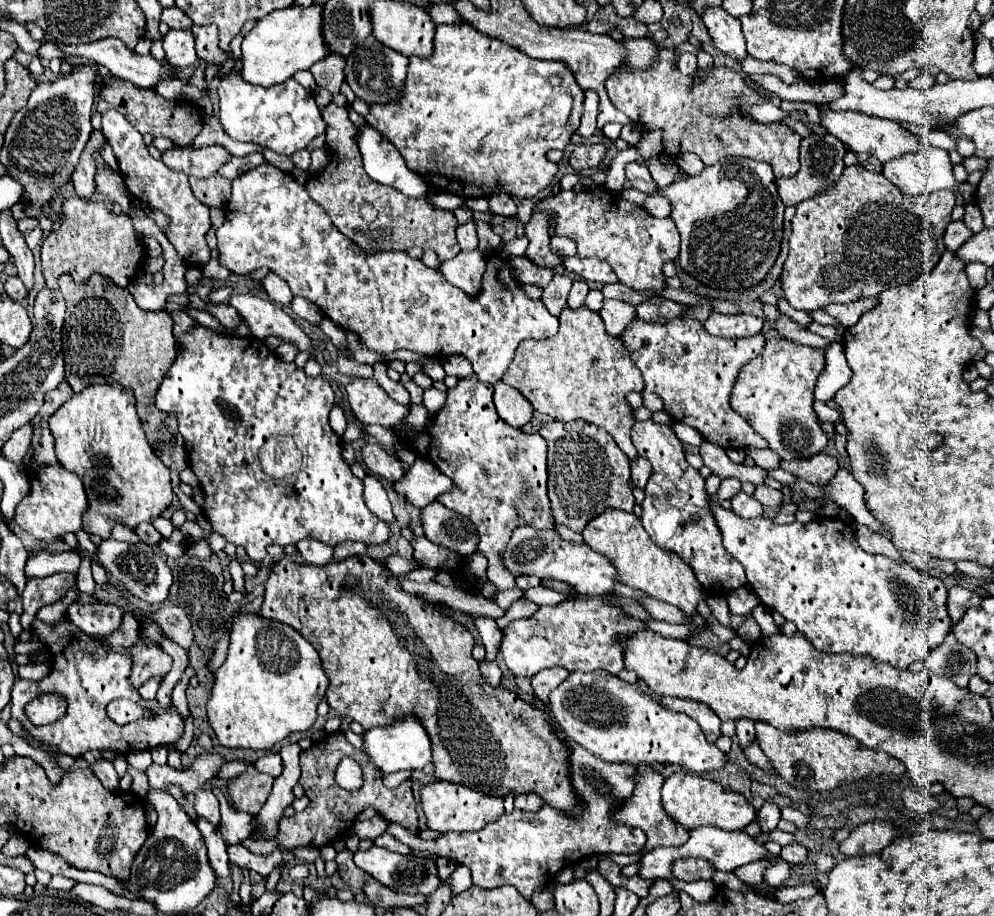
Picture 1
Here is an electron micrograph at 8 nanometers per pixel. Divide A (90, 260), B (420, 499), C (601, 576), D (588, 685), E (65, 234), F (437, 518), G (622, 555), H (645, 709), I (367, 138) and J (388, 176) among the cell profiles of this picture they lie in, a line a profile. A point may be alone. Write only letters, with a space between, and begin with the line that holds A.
A E
B
C
D H
F
G
I J

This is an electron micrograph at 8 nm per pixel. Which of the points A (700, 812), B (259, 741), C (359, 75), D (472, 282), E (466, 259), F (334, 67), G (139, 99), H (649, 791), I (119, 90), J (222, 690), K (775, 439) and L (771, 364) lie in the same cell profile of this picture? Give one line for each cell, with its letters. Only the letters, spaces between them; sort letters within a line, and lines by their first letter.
A
B J
C
D E
F
G I
H
K L

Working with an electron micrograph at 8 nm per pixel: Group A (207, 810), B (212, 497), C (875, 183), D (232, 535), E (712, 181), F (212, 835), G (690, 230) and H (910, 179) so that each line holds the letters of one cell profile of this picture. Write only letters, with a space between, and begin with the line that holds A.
A
B D
C
E G
F
H

